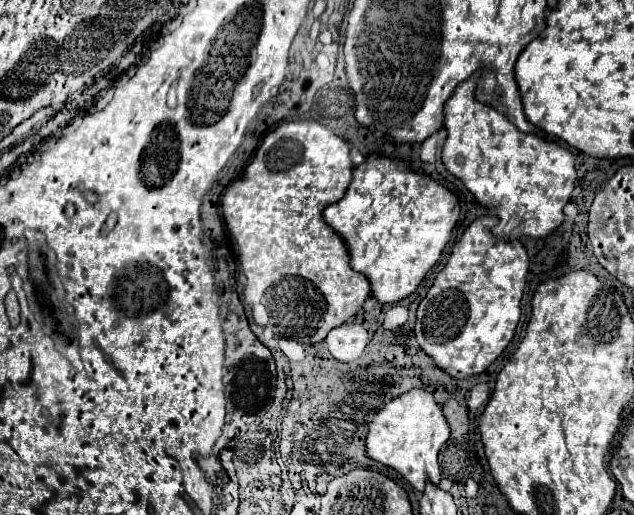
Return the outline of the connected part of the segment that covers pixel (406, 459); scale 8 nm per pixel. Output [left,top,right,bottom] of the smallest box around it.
[367,389,451,491]

